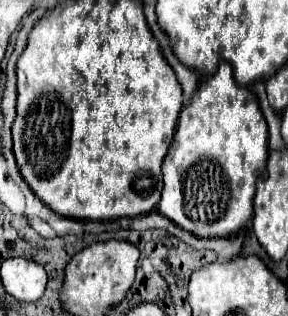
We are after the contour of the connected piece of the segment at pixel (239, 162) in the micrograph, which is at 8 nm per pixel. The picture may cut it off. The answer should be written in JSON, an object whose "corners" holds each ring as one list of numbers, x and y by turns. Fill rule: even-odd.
{"corners":[[222,61,218,71,202,81,198,97,186,105,178,119,178,129,170,149,162,161,164,189,158,211,196,237,232,237,252,217,252,199,256,181,266,171,268,161,268,125,262,117,254,93,240,87,232,75,228,61]]}

